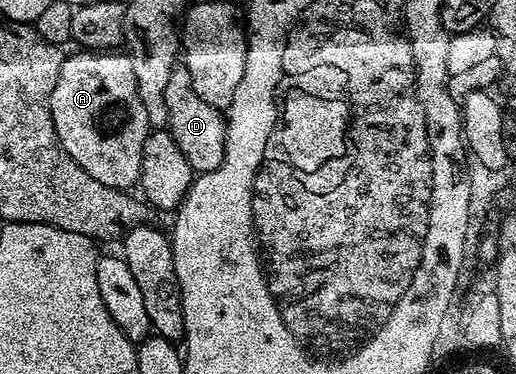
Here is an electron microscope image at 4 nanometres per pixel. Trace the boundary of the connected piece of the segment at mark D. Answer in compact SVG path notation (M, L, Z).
M182 66L173 68L170 82L166 84L166 110L168 111L167 131L172 133L174 142L178 142L178 150L186 154L186 162L190 162L193 173L209 172L219 166L228 141L225 113L196 92L188 71Z

